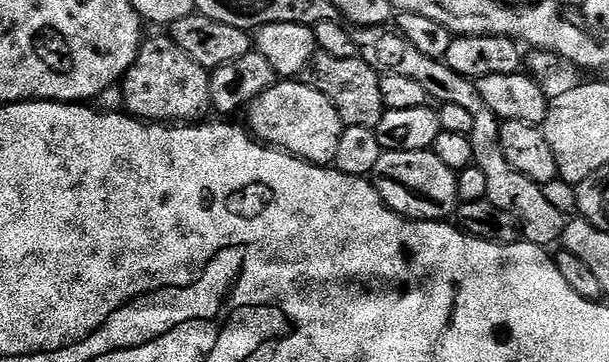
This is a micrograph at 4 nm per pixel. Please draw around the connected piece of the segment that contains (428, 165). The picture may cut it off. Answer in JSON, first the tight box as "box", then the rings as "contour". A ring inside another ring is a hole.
{"box":[372,150,458,220],"contour":[[[433,150],[383,151],[372,173],[374,189],[391,210],[408,220],[441,220],[458,211],[458,173],[454,172]]]}

